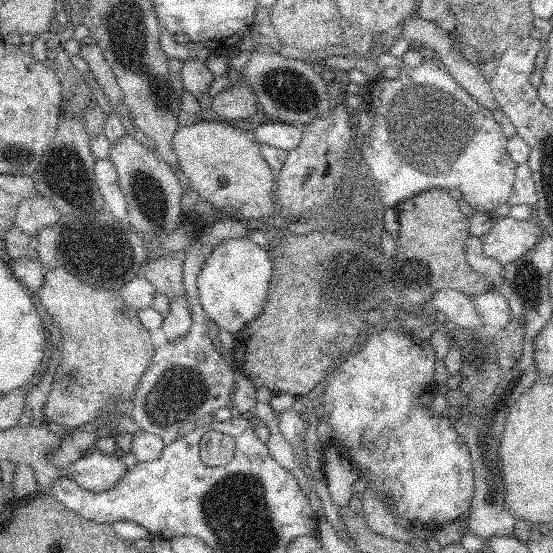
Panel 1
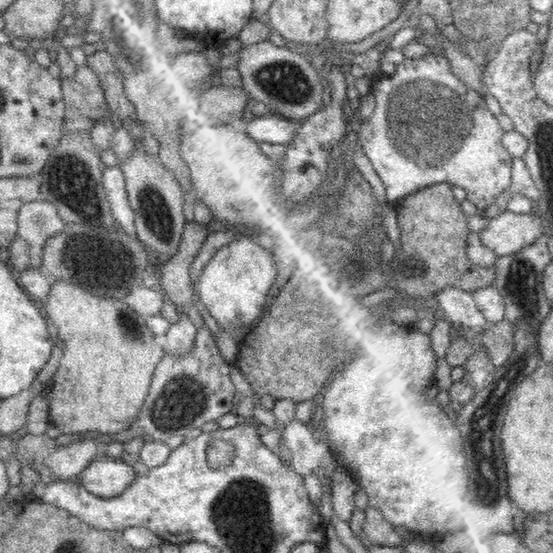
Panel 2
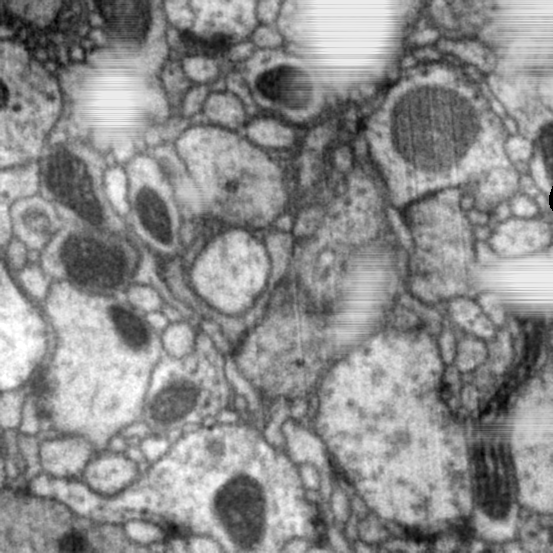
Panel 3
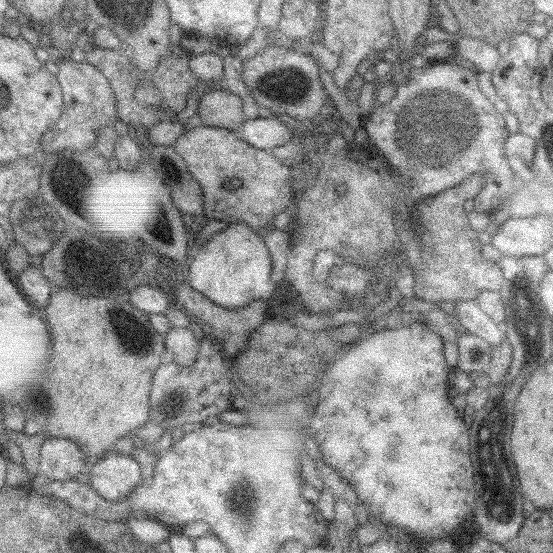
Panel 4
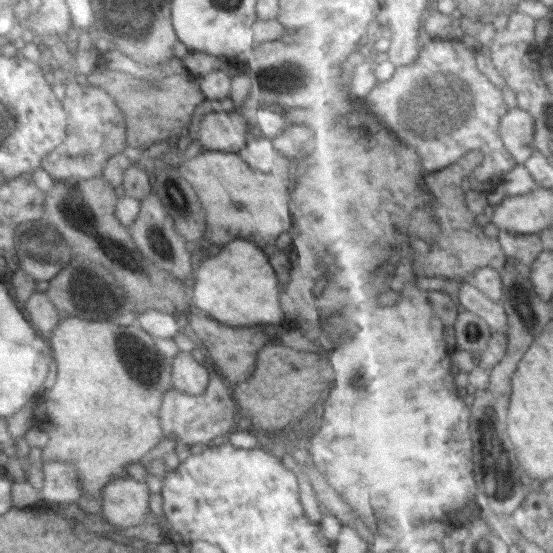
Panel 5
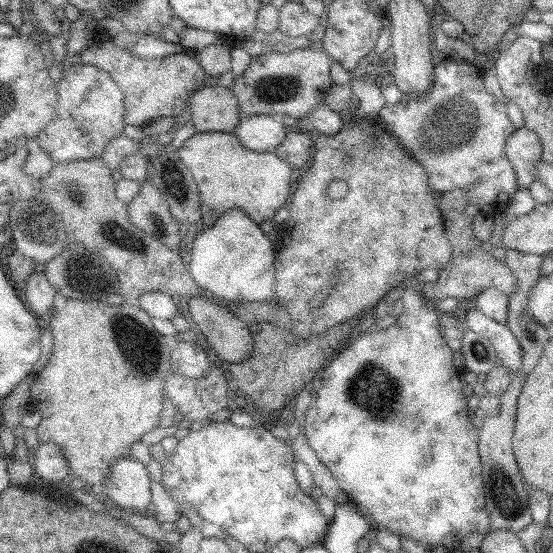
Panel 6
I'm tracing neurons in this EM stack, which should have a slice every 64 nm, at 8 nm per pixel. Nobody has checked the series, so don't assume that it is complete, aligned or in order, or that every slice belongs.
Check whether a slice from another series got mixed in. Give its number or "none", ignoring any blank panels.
none

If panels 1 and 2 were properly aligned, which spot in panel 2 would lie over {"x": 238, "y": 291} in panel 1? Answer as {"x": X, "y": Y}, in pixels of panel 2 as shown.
{"x": 242, "y": 297}

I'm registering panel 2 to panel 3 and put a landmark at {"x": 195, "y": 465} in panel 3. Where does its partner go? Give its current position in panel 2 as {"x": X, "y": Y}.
{"x": 199, "y": 471}

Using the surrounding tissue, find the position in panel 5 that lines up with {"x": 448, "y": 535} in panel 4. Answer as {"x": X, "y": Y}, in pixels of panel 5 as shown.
{"x": 443, "y": 513}

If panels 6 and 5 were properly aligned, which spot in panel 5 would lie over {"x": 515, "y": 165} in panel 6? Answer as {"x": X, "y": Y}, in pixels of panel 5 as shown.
{"x": 511, "y": 143}

